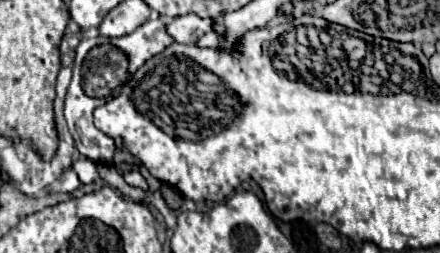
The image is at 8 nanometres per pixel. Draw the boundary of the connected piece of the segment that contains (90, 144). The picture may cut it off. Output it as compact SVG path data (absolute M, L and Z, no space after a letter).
M99 37L83 39L75 49L75 65L73 65L72 80L65 97L64 116L67 124L69 125L71 134L74 135L74 143L76 143L76 149L80 151L80 155L88 157L88 159L90 159L90 161L94 161L94 163L112 163L114 153L116 153L116 143L114 143L114 139L110 139L108 135L105 135L98 130L93 123L94 109L104 105L107 99L88 97L85 95L81 85L81 66L83 60L92 48L99 45L100 40L101 38Z

